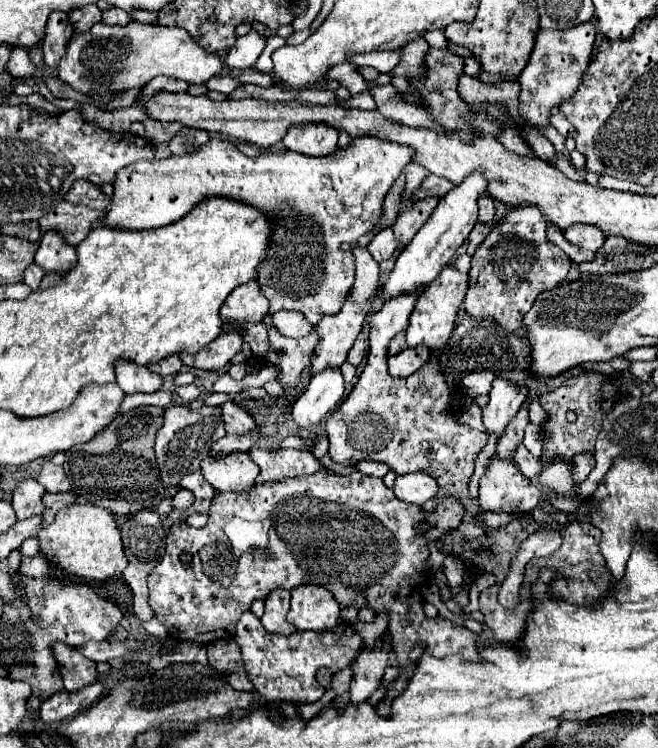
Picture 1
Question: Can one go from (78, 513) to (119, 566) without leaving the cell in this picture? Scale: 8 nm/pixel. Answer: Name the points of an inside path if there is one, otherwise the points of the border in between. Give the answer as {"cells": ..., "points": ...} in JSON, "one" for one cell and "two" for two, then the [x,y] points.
{"cells":"one","points":[[118,558]]}

